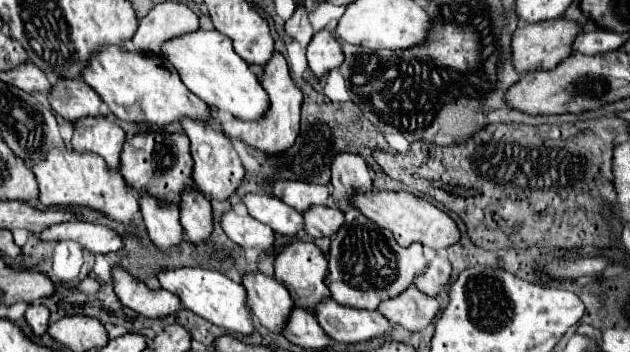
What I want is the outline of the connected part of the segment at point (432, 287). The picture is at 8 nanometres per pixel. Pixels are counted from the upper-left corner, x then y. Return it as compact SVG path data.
M435 256L421 272L421 276L415 276L415 286L429 296L437 296L439 290L447 286L449 276L451 276L449 260L445 256Z

